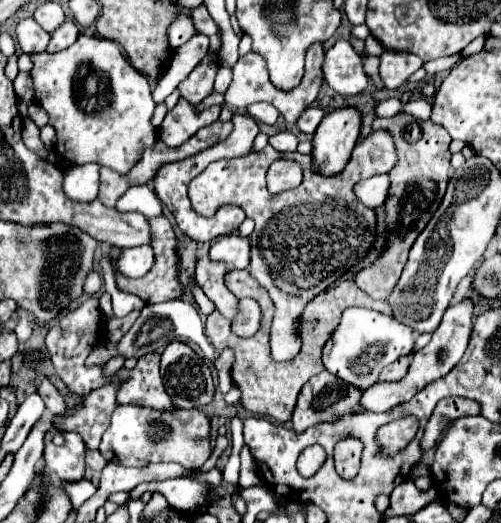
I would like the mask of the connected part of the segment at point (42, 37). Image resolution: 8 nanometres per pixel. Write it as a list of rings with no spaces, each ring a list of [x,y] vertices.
[[[26,18],[18,24],[16,38],[18,38],[18,46],[24,54],[46,52],[46,46],[50,42],[50,34],[34,18]]]

